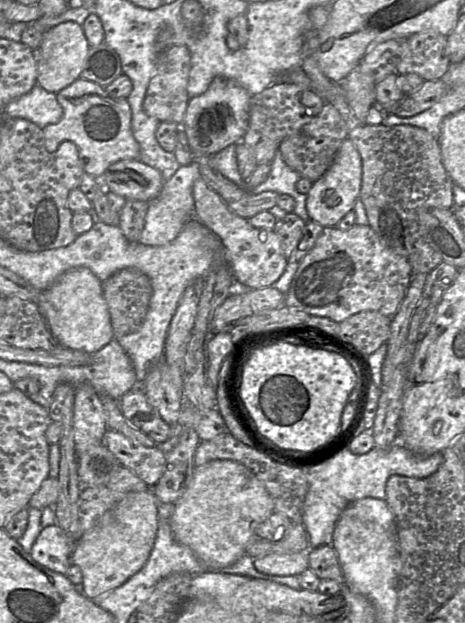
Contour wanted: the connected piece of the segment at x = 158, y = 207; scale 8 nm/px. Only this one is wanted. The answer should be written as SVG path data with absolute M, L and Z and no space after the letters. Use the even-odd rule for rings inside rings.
M194 160L189 165L180 166L172 177L164 182L160 193L149 201L144 226L139 236L140 243L148 246L162 246L176 238L186 222L193 217L193 184L200 176L198 161Z

